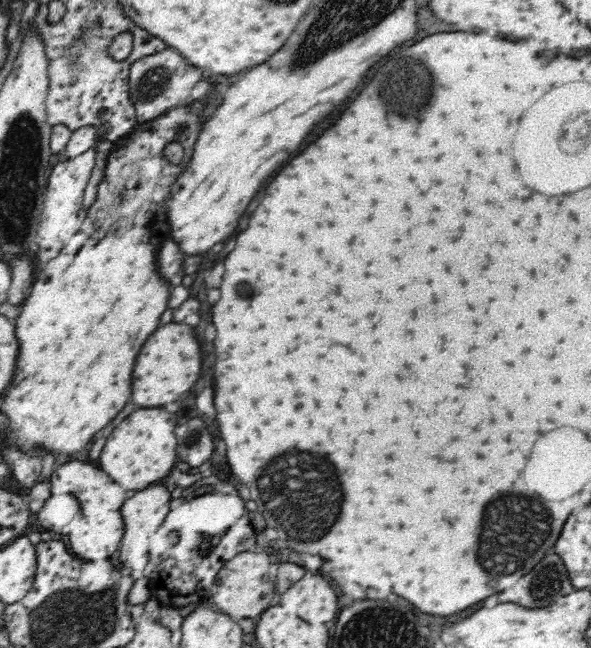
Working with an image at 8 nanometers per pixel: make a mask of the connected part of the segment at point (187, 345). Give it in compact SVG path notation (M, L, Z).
M166 324L158 328L150 336L150 340L142 346L134 366L134 384L132 384L132 400L144 408L164 406L168 402L176 402L182 394L186 394L202 374L202 348L196 340L196 332L188 324Z

